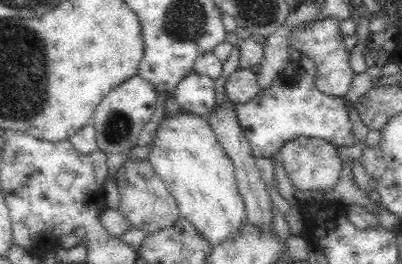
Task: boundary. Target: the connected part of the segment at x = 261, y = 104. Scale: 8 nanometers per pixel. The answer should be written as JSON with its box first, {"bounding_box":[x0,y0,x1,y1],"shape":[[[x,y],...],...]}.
{"bounding_box":[236,55,355,159],"shape":[[[302,55],[300,60],[291,60],[262,94],[252,101],[237,105],[236,117],[254,158],[266,159],[278,153],[288,140],[300,137],[323,138],[337,147],[354,145],[355,137],[351,131],[352,123],[346,111],[345,99],[318,90],[316,75],[316,63]]]}

